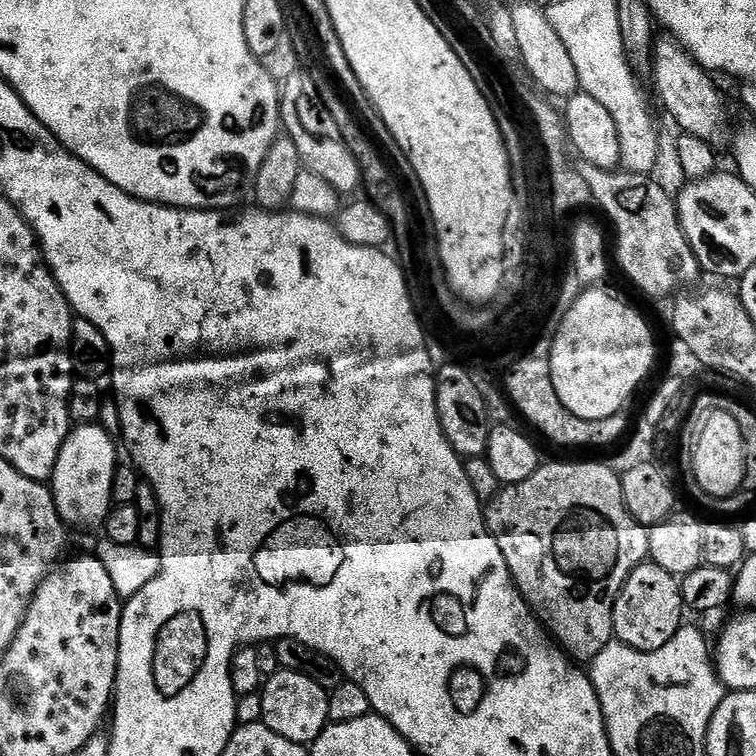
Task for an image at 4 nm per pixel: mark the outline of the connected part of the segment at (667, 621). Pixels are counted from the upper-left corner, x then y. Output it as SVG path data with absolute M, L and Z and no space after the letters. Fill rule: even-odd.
M651 562L639 564L629 574L615 602L612 615L615 639L639 652L662 650L685 623L686 609L680 593L680 580Z

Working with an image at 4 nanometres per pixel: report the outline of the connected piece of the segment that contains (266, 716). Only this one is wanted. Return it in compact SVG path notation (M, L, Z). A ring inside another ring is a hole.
M281 668L273 676L267 677L259 689L262 698L261 721L274 730L274 734L282 734L282 738L290 738L290 742L295 744L310 746L330 723L328 693L325 688L318 686L318 682L306 678L306 674Z

